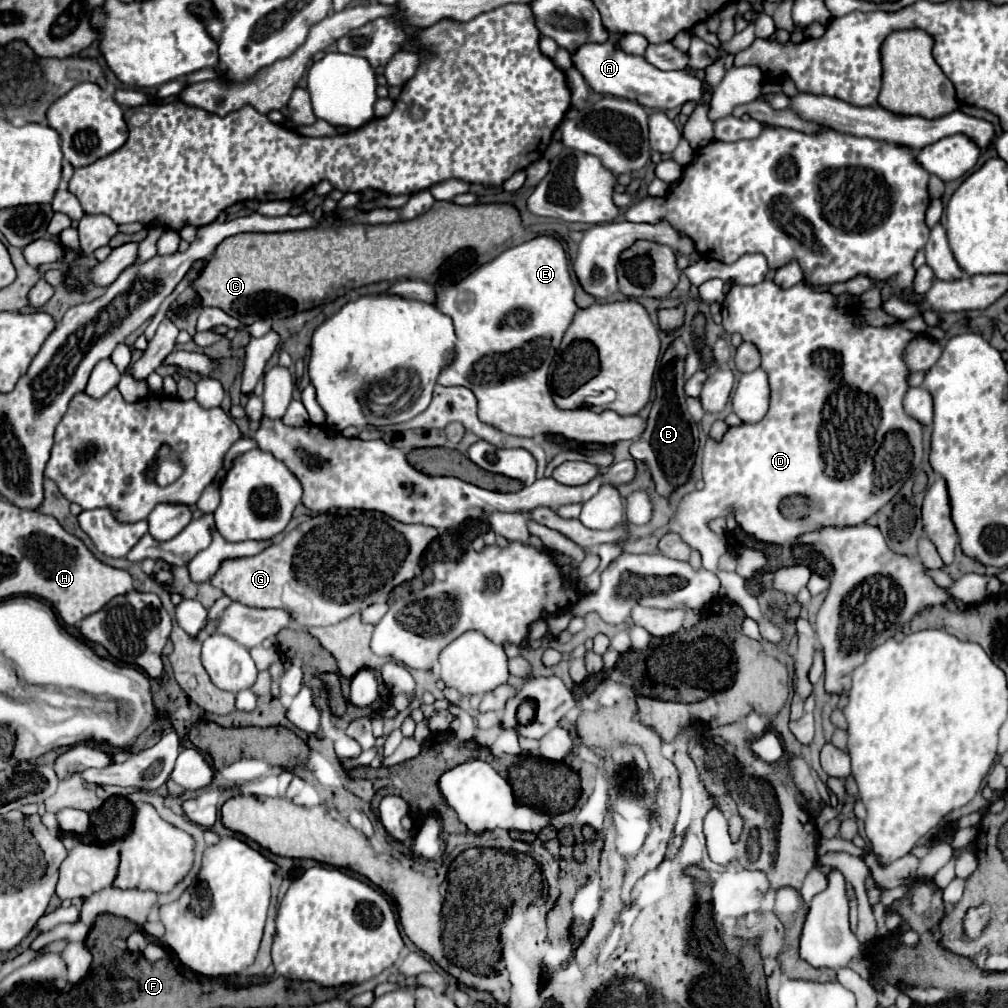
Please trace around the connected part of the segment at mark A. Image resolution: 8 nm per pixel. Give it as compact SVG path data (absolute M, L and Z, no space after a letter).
M607 40L607 44L581 44L575 52L571 52L573 66L581 72L587 84L599 94L611 94L617 98L635 100L647 108L679 108L685 100L699 102L703 96L703 82L687 72L661 72L643 56L627 54L615 40Z

